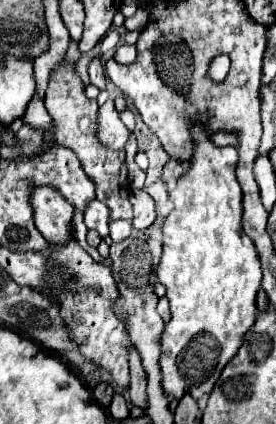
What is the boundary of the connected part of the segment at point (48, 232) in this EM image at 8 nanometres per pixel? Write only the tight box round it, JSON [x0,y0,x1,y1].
[31,186,73,244]

